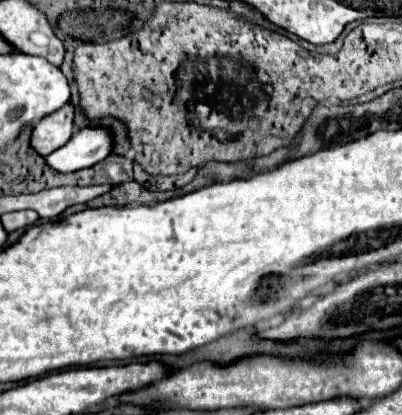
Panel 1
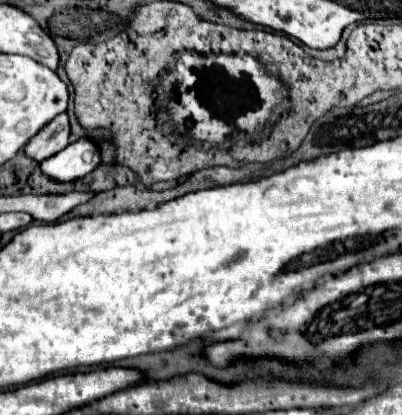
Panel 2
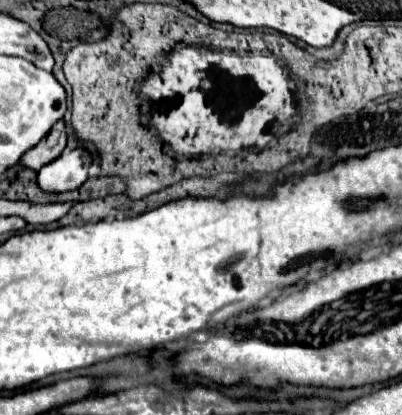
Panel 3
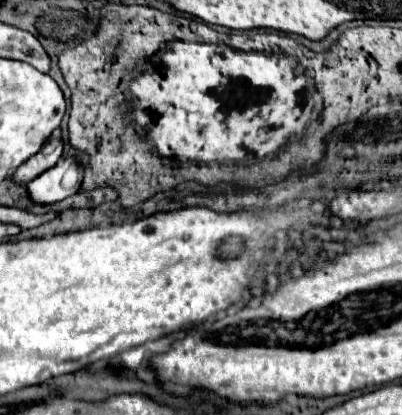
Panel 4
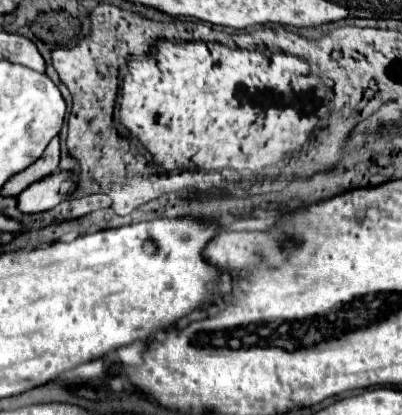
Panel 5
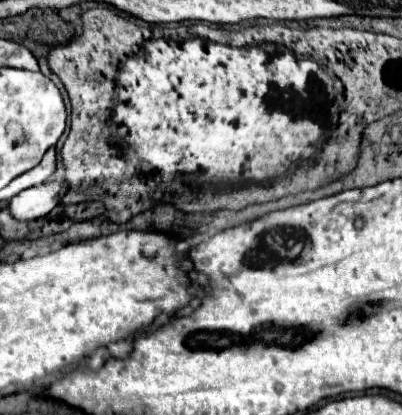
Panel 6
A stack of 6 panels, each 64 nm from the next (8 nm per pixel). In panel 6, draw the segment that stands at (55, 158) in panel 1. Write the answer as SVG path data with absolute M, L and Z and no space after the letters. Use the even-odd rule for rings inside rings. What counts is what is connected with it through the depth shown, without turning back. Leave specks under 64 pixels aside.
M46 184L26 188L10 200L10 212L20 220L46 216L54 206L58 206L58 198L52 196L52 190Z

